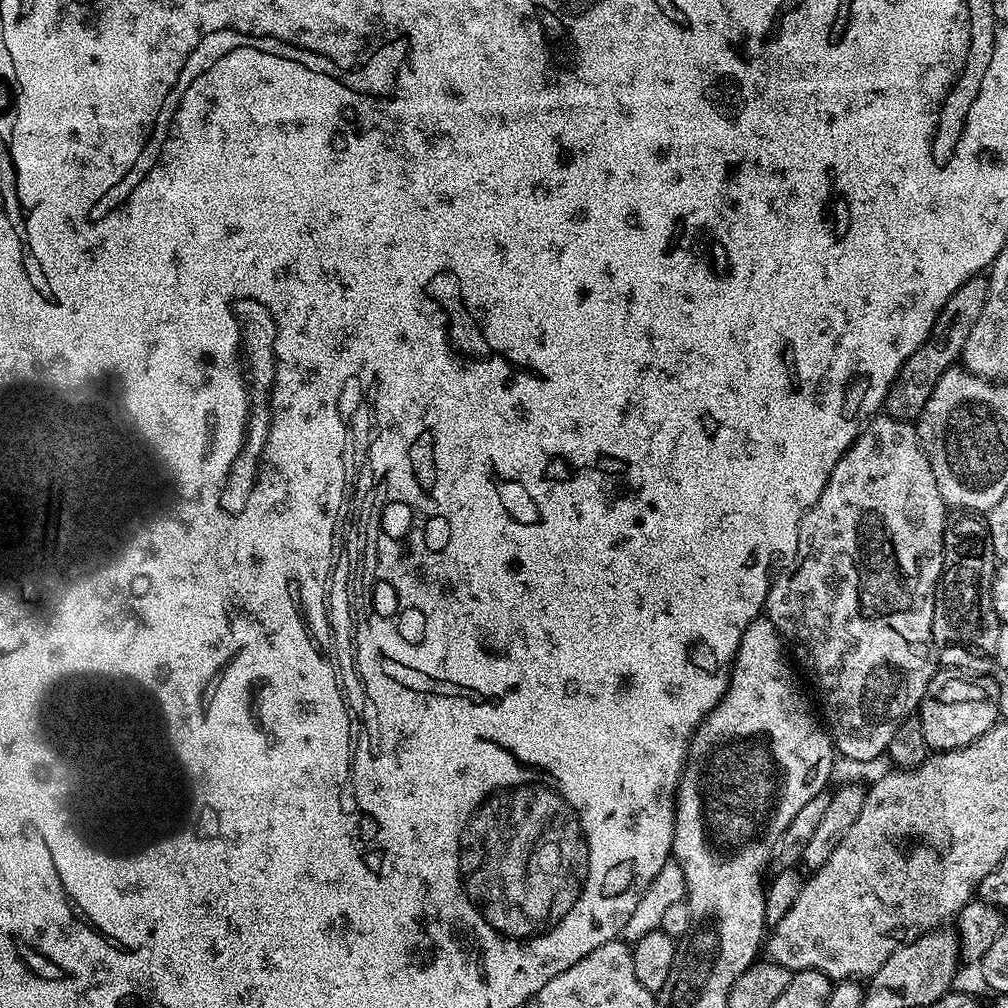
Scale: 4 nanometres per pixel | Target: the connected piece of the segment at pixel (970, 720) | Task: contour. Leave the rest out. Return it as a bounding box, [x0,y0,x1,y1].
[918,671,1000,753]

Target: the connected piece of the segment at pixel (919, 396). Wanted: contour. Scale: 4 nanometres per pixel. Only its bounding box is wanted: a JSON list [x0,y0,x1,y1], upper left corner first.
[883,274,988,421]

